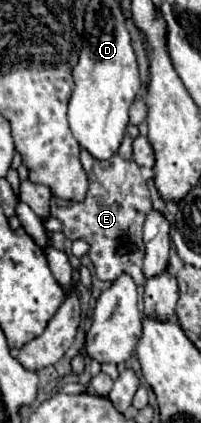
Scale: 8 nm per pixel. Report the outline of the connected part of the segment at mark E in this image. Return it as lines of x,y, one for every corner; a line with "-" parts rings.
86,149
80,151
80,161
90,179
86,199
82,203
74,203
52,197
50,213
62,221
62,233
70,241
84,239
90,245
88,257
102,281
116,281
122,273
130,273
136,285
144,285
146,277
142,273
142,265
146,245
142,239
142,225
152,209
152,201
148,183
140,173
140,165
134,159
122,159
118,153
106,161
98,161
96,157
90,157

